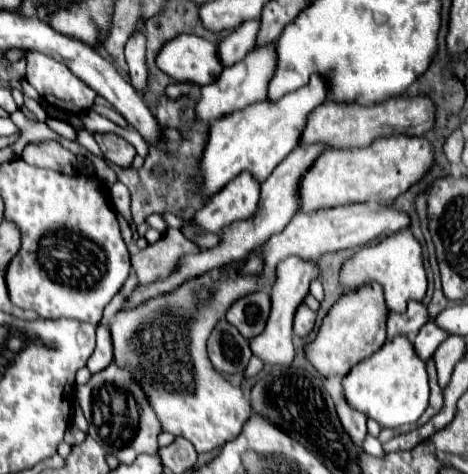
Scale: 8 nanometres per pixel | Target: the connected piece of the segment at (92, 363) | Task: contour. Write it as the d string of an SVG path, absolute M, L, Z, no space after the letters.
M104 325L96 327L96 349L88 359L90 373L98 373L112 363L112 343L110 343L110 329Z

